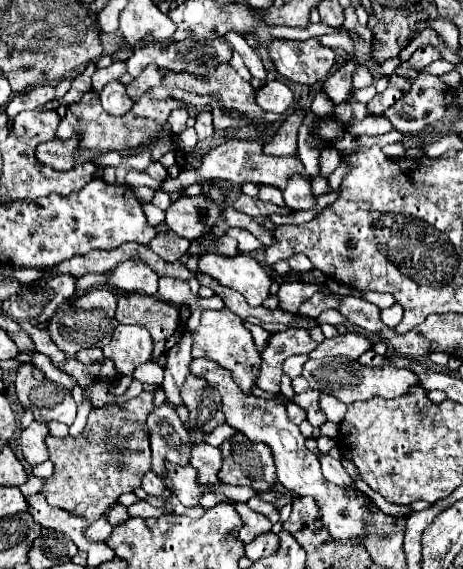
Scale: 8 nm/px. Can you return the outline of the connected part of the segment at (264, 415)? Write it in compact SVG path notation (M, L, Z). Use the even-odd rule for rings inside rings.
M208 357L192 359L190 373L206 379L208 385L220 393L222 411L226 415L228 425L236 427L250 441L262 441L272 449L278 481L288 491L294 491L300 497L310 495L318 501L318 507L322 507L322 525L326 525L330 537L334 537L334 541L350 541L352 545L362 545L364 537L368 535L370 509L374 507L374 501L364 491L346 487L346 485L336 485L322 475L318 457L304 445L306 437L300 433L298 425L294 425L286 417L286 407L276 399L244 395L244 391L234 383L228 369L222 369L222 365L218 365L216 361L210 361Z

